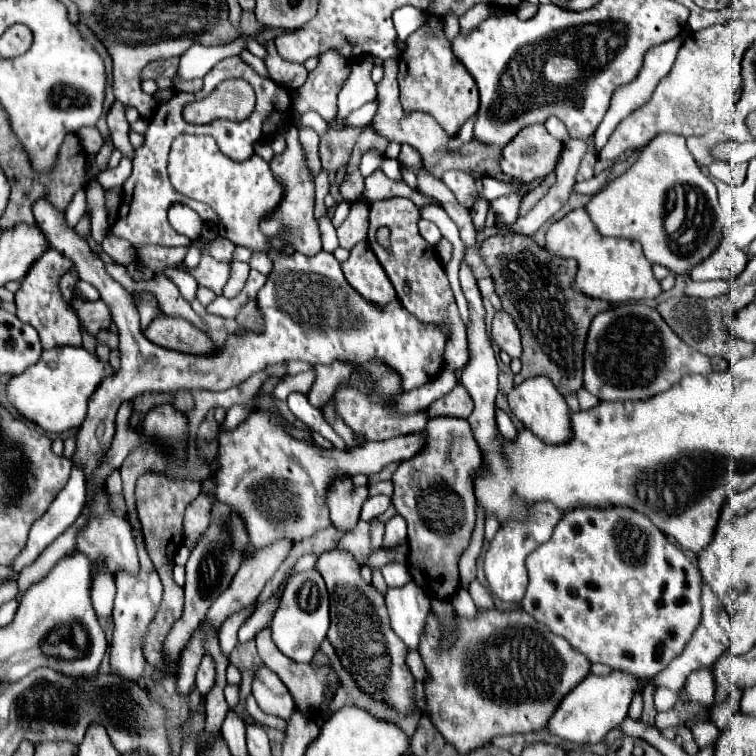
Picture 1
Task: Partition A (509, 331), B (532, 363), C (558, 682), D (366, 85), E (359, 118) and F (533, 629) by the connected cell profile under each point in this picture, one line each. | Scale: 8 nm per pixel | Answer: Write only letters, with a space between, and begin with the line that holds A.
A
B
C F
D
E

